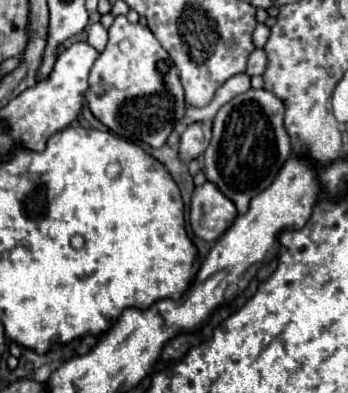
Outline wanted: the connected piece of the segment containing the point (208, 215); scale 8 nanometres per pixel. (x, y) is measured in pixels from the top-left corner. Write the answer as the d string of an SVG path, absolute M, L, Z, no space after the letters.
M206 180L194 188L190 204L190 224L196 236L214 242L224 234L228 224L236 218L236 206L228 200L214 182Z

